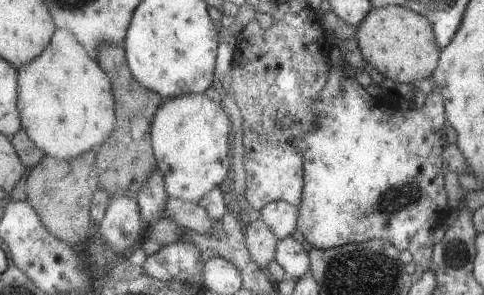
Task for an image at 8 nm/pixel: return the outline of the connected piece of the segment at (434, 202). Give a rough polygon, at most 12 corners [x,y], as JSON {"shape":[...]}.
{"shape":[[331,46],[293,142],[297,230],[428,270],[450,210],[440,88],[392,112]]}

